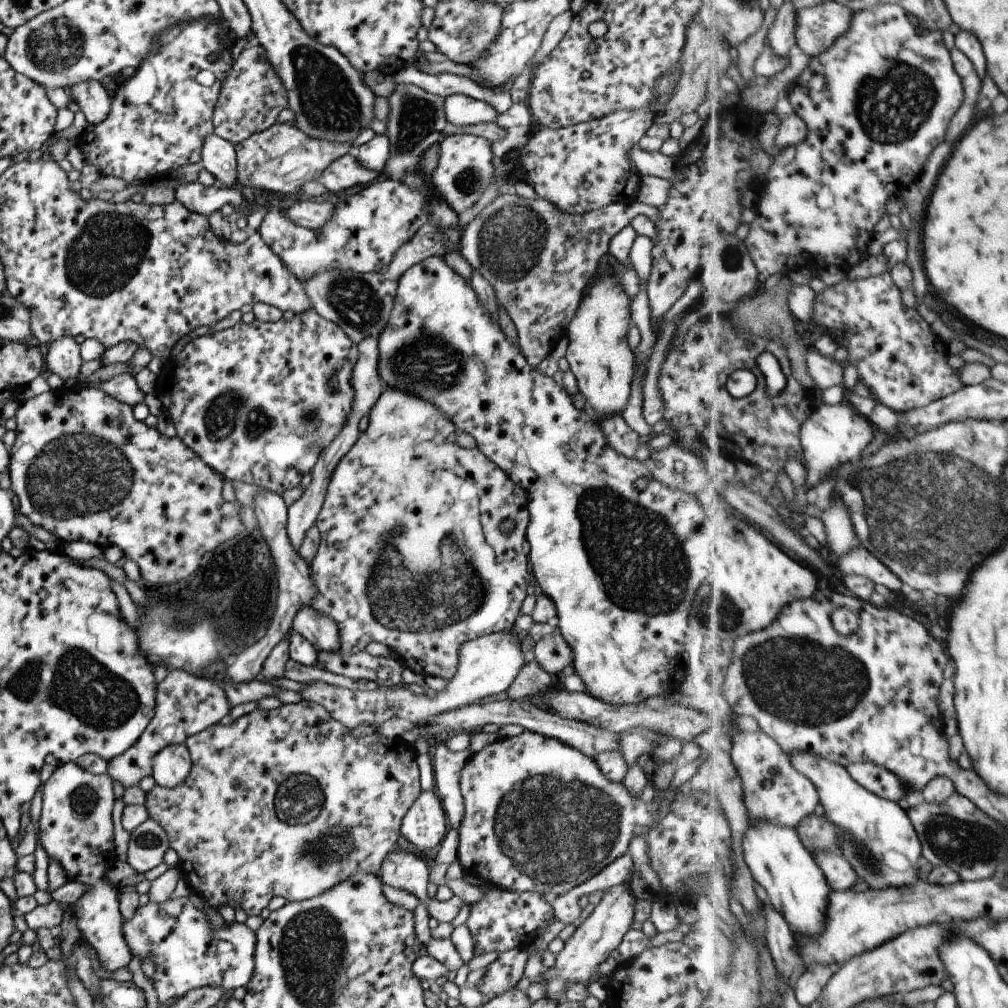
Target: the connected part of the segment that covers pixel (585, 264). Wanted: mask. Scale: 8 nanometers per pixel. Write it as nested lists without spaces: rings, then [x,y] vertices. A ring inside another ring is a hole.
[[[513,191],[507,192],[505,194],[498,194],[487,206],[481,208],[481,212],[467,222],[467,226],[463,228],[463,232],[460,234],[460,241],[458,242],[458,250],[463,256],[463,258],[470,264],[472,270],[475,270],[481,278],[485,278],[485,282],[490,282],[491,288],[493,288],[493,296],[499,306],[503,308],[513,326],[515,326],[517,334],[517,342],[519,347],[519,352],[521,356],[525,358],[525,362],[529,363],[529,366],[536,367],[551,350],[556,345],[559,339],[563,339],[567,331],[567,324],[569,320],[573,318],[575,314],[575,308],[579,304],[579,298],[581,298],[581,290],[585,288],[585,284],[589,282],[589,278],[596,273],[596,268],[598,267],[598,261],[601,256],[607,253],[607,246],[609,245],[609,240],[621,230],[625,228],[632,218],[635,218],[637,214],[643,214],[643,216],[648,217],[648,219],[653,223],[659,220],[659,212],[655,207],[644,205],[643,203],[611,203],[601,207],[601,210],[590,210],[586,211],[585,214],[565,214],[561,210],[557,210],[556,206],[546,199],[535,197],[535,198],[523,198],[516,195]]]

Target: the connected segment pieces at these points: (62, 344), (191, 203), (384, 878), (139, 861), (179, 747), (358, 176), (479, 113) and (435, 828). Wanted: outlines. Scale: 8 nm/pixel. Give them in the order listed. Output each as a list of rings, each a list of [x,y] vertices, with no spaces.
[[[63,337],[49,344],[45,356],[46,375],[57,374],[61,380],[73,379],[80,372],[82,360],[79,358],[79,345],[73,341],[73,337]]]
[[[199,182],[184,185],[174,185],[175,201],[179,201],[189,212],[196,212],[201,216],[209,216],[217,212],[223,204],[241,206],[245,197],[233,189],[219,186],[205,187]]]
[[[404,850],[389,852],[377,872],[383,885],[393,886],[413,894],[426,907],[430,903],[426,892],[428,874],[428,859],[420,859]]]
[[[148,818],[129,831],[126,862],[135,872],[146,872],[162,862],[163,854],[169,847],[163,828]]]
[[[184,743],[169,744],[152,759],[151,776],[154,784],[173,788],[181,780],[186,780],[191,768],[191,759]]]
[[[350,155],[341,156],[335,162],[331,162],[317,182],[328,191],[328,193],[341,192],[353,186],[364,185],[375,180],[379,173],[361,166],[356,158]]]
[[[452,94],[443,99],[445,120],[453,126],[475,126],[476,124],[495,124],[497,112],[486,102],[481,102],[460,94]]]
[[[431,789],[421,792],[401,819],[400,836],[430,856],[446,835],[445,819],[441,801],[435,792]]]

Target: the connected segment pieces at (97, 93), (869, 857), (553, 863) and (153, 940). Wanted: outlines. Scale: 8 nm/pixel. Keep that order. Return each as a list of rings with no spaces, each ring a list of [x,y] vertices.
[[[99,81],[77,82],[69,88],[67,95],[77,104],[89,126],[96,126],[107,118],[111,97]]]
[[[803,750],[791,754],[790,759],[791,764],[817,787],[820,804],[823,804],[829,822],[841,828],[840,853],[859,872],[859,880],[868,884],[871,890],[885,890],[889,886],[903,888],[919,880],[924,844],[908,811],[897,802],[867,790],[837,762]]]
[[[523,731],[521,734],[497,738],[491,744],[487,744],[472,754],[461,768],[459,774],[459,790],[462,798],[462,817],[459,823],[458,844],[456,849],[456,860],[461,867],[463,876],[475,876],[477,880],[485,880],[491,882],[499,888],[507,888],[513,893],[533,892],[537,894],[555,894],[561,896],[565,894],[570,888],[575,888],[583,884],[588,878],[595,876],[600,870],[603,870],[615,858],[619,858],[621,854],[627,852],[627,844],[634,836],[641,836],[645,834],[651,826],[655,826],[655,814],[657,814],[658,798],[655,796],[654,800],[650,802],[643,802],[637,796],[629,796],[629,792],[625,790],[625,786],[621,782],[609,782],[604,774],[601,774],[597,768],[594,759],[581,754],[578,750],[559,742],[558,740],[543,737],[540,734]]]
[[[187,897],[174,900],[168,898],[160,903],[148,901],[144,906],[138,906],[129,920],[121,922],[121,934],[125,938],[125,944],[131,956],[137,956],[141,961],[145,958],[153,960],[153,966],[155,966],[155,972],[152,975],[153,990],[157,994],[157,1002],[163,1006],[171,1004],[175,998],[181,998],[185,992],[193,988],[211,986],[227,992],[227,990],[245,986],[253,976],[253,968],[255,968],[253,953],[256,941],[254,932],[236,921],[225,923],[221,930],[211,930],[206,914],[194,908]]]

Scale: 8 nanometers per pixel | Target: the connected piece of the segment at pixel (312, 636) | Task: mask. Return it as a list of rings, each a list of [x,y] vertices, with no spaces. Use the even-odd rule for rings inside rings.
[[[301,606],[295,612],[290,628],[303,636],[313,648],[319,648],[327,654],[339,653],[337,628],[333,620],[317,614],[310,606]]]

